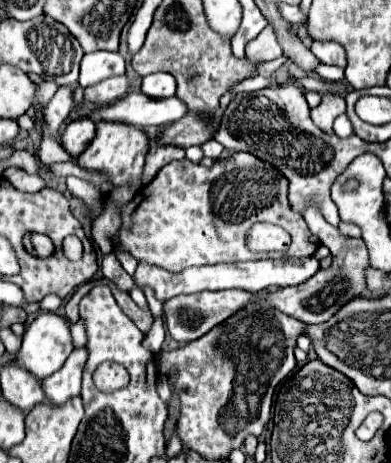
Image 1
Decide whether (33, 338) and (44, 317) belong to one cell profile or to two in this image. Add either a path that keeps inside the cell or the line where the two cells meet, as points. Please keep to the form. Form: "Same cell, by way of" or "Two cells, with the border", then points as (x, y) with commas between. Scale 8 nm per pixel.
Same cell, by way of (40, 328)

